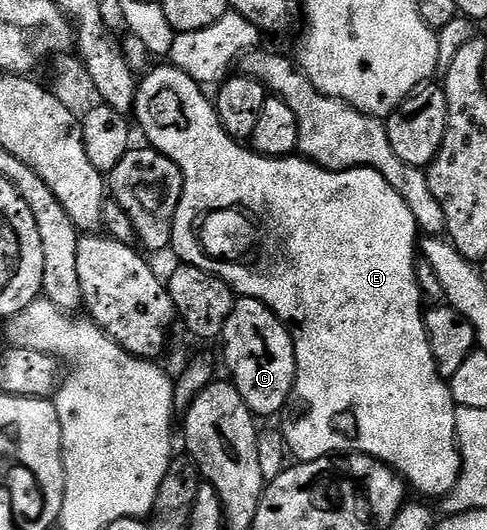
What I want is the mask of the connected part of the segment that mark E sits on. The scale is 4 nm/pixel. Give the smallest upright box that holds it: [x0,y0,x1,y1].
[133,66,462,498]

